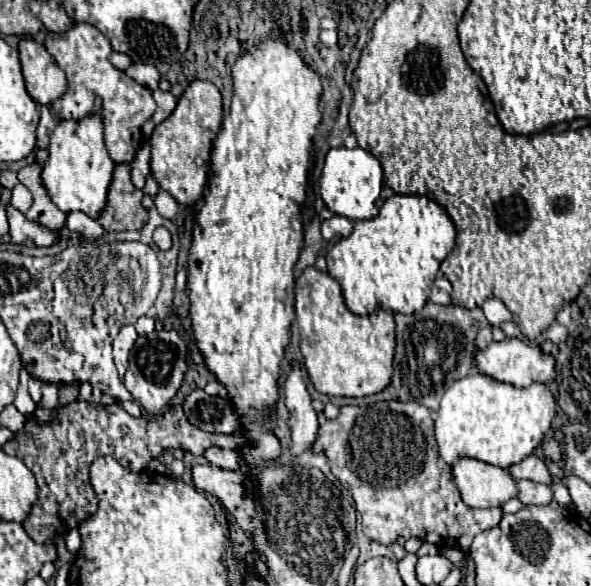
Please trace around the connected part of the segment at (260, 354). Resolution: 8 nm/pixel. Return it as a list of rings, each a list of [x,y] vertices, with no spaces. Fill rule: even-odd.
[[[265,40],[263,44],[259,44],[259,46],[253,46],[251,50],[247,50],[243,56],[239,56],[239,60],[235,62],[235,66],[233,66],[233,102],[231,102],[231,110],[229,110],[229,116],[225,116],[223,118],[223,124],[221,124],[221,130],[219,130],[219,136],[217,136],[217,140],[215,140],[215,144],[213,144],[213,152],[211,152],[211,180],[209,180],[209,194],[205,196],[205,204],[203,204],[203,208],[201,208],[201,212],[199,212],[199,216],[197,216],[197,226],[199,226],[199,232],[193,232],[193,246],[191,246],[191,252],[189,252],[189,300],[191,300],[191,320],[193,320],[193,332],[195,332],[195,340],[197,340],[197,346],[199,346],[199,350],[201,350],[201,354],[203,354],[203,358],[205,358],[205,364],[207,364],[207,368],[217,376],[217,380],[227,388],[227,392],[229,392],[229,396],[231,396],[231,400],[233,400],[233,406],[239,410],[239,414],[241,414],[241,420],[243,420],[243,434],[247,436],[247,438],[251,438],[253,440],[253,446],[245,446],[245,448],[241,448],[239,452],[241,452],[241,456],[243,456],[243,460],[245,460],[245,464],[249,466],[249,472],[251,472],[251,480],[255,482],[257,480],[257,472],[261,470],[261,460],[273,460],[273,458],[277,458],[279,454],[281,454],[281,444],[279,444],[279,440],[275,438],[275,434],[273,432],[267,432],[265,430],[265,426],[263,424],[259,424],[257,420],[261,420],[261,414],[263,412],[267,412],[267,410],[271,410],[273,408],[273,404],[277,402],[277,378],[279,378],[279,364],[281,364],[281,358],[283,358],[283,354],[285,354],[285,346],[287,346],[287,342],[289,342],[289,326],[291,326],[291,322],[293,322],[293,318],[295,318],[295,296],[293,296],[293,266],[295,266],[295,262],[297,262],[297,258],[299,258],[299,252],[301,252],[301,246],[303,246],[303,224],[301,224],[301,206],[303,206],[303,200],[305,200],[305,186],[307,186],[307,166],[309,166],[309,150],[311,150],[311,144],[313,144],[313,136],[315,136],[315,130],[317,130],[317,124],[319,124],[319,120],[321,120],[321,112],[319,112],[319,96],[321,96],[321,92],[323,92],[323,86],[321,86],[321,82],[319,82],[319,76],[303,62],[303,58],[295,52],[295,50],[291,50],[287,44],[283,44],[283,42],[279,42],[279,40]]]

